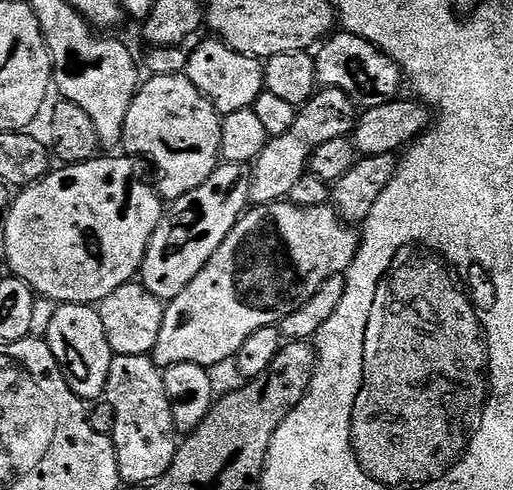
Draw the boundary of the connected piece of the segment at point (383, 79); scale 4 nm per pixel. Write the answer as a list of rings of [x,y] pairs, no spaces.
[[[331,33],[317,47],[314,63],[319,87],[340,88],[340,92],[348,92],[348,96],[362,108],[395,101],[399,97],[398,89],[404,86],[402,67],[379,46],[355,34]]]

